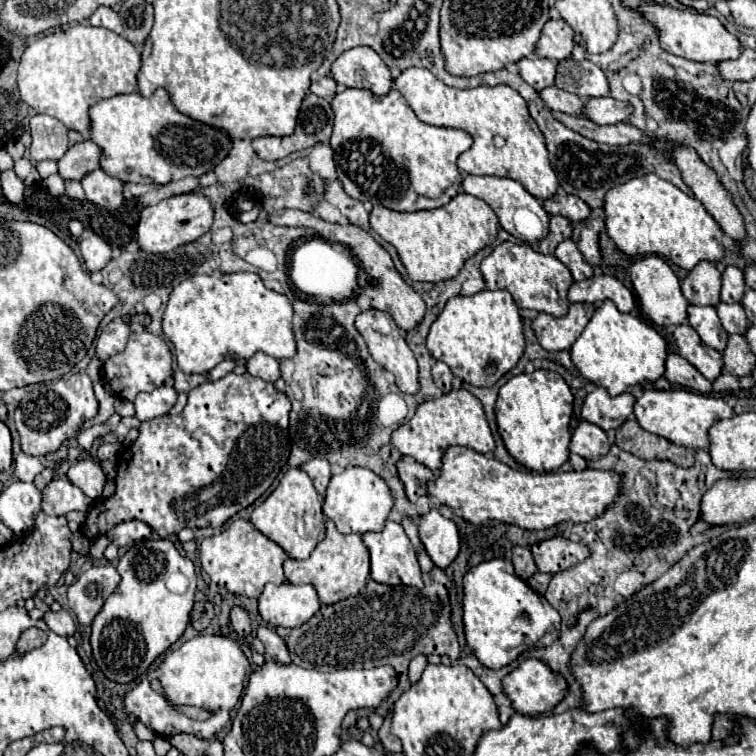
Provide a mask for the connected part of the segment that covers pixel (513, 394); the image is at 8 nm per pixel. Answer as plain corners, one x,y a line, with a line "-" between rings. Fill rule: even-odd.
536,369
534,373
522,373
516,375
512,379
508,379
500,393
498,393
498,401
496,401
496,423
498,423
498,433
504,439
504,445
508,449
508,453
522,463
526,469
532,471
556,471
560,469
568,457
570,457
570,419
572,419
572,411
574,411
574,395
570,391
570,387
566,385
566,381
552,371
544,371
544,369

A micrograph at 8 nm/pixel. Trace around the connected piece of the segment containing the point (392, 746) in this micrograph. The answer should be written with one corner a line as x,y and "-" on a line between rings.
386,715
382,727
378,729
378,737
380,737
380,741
382,741
382,745
384,745
386,751
390,751
390,753
400,753
400,751
402,751
402,741
390,733
390,725
392,725
392,717

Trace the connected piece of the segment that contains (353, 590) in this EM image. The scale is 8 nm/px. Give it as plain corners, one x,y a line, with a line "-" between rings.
326,519
326,537
316,545
314,553
308,557
308,561
296,561
286,559
284,561
284,573
286,579
294,585
310,583
316,587
318,597
324,605
338,603
342,599
358,595
370,577
370,553
366,545
362,543
362,535
344,535
336,529
334,521

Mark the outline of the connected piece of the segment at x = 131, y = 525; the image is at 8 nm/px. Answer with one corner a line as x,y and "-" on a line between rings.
132,519
132,521
122,521
118,525
114,525
106,537
116,543
118,547
126,547
138,543
138,541
144,541
144,539
150,538
152,529
144,523
144,521
138,521
138,519

